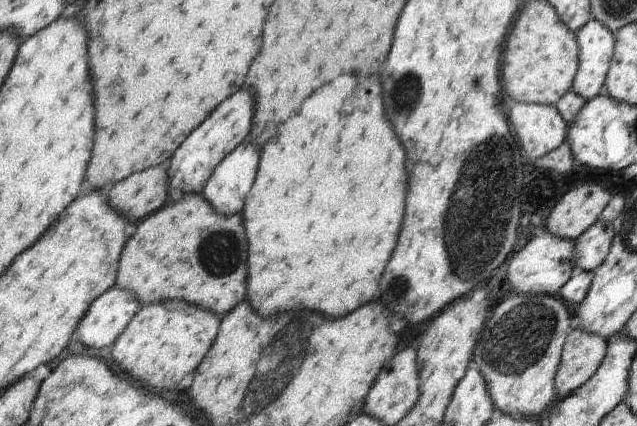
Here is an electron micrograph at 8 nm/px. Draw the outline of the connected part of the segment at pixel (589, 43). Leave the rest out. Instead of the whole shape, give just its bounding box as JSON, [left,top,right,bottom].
[571,19,615,101]

